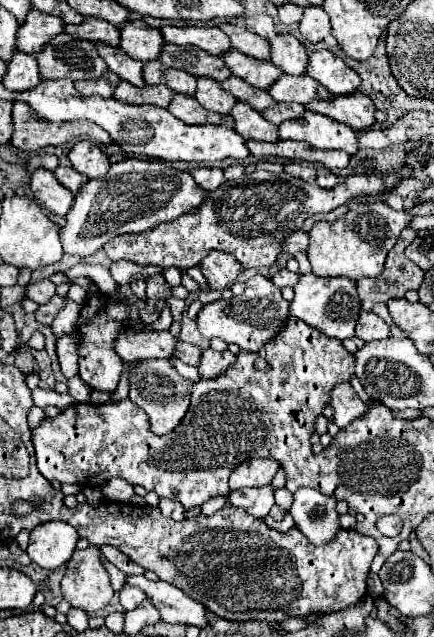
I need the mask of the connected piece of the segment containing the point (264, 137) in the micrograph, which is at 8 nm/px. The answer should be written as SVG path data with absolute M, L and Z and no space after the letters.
M236 102L234 108L230 110L230 116L234 118L234 130L242 138L252 138L252 140L262 140L262 142L274 142L278 140L278 128L264 120L260 112L250 108L246 102Z

